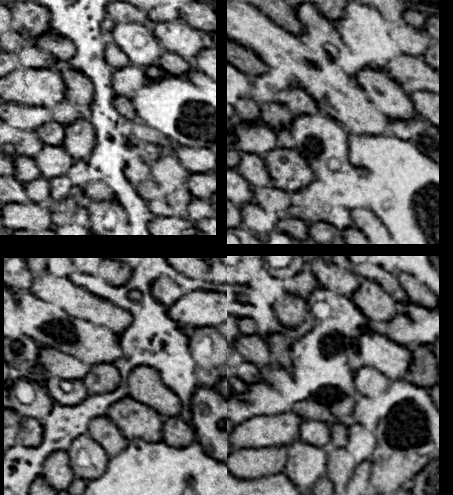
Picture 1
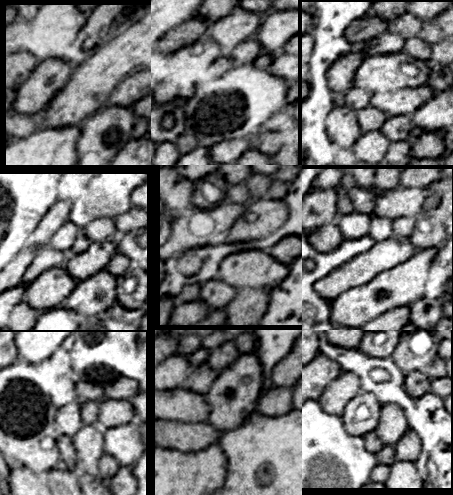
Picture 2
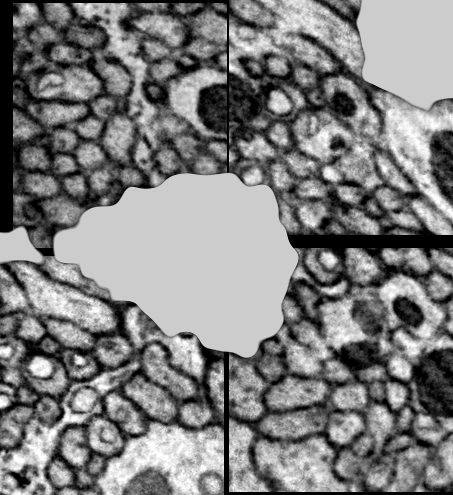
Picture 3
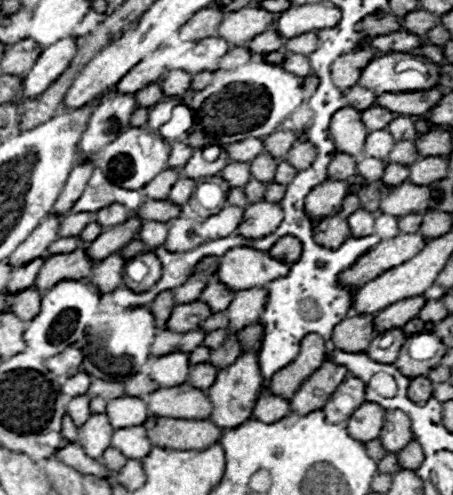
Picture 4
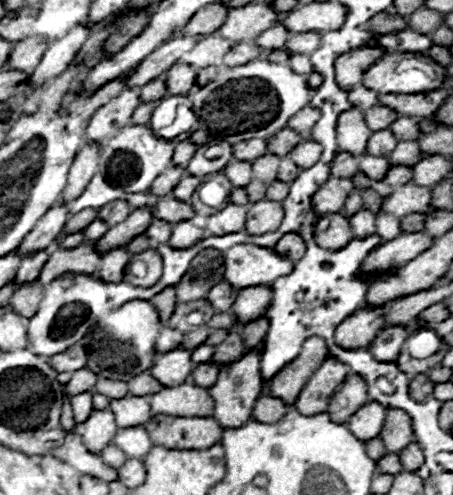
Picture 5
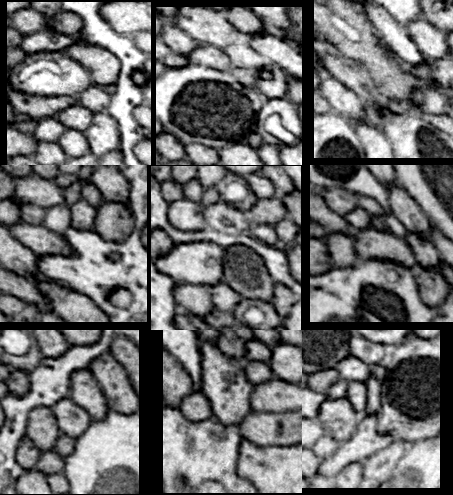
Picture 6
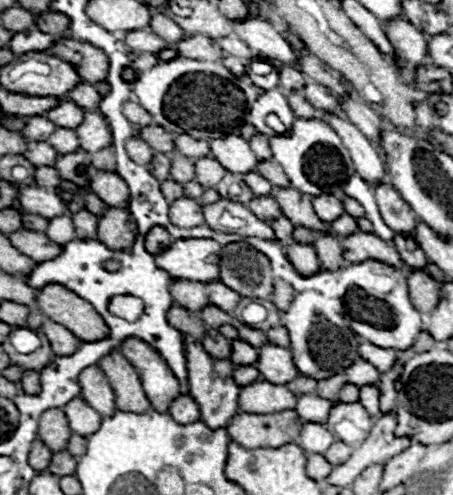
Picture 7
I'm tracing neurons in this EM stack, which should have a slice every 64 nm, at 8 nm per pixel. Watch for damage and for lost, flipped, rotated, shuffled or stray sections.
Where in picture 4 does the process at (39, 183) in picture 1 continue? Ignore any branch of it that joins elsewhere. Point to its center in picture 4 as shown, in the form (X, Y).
(393, 175)

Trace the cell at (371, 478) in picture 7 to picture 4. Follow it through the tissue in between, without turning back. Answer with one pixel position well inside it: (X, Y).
(97, 491)

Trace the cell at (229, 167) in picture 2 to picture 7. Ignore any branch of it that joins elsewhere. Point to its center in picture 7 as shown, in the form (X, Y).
(209, 171)

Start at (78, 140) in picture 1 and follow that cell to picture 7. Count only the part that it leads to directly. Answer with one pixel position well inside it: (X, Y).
(94, 134)

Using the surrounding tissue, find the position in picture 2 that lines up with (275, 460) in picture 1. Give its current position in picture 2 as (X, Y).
(162, 435)

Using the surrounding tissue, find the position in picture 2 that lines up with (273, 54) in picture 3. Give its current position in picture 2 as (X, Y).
(172, 74)

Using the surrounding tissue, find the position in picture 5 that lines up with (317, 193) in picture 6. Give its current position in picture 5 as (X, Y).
(143, 202)

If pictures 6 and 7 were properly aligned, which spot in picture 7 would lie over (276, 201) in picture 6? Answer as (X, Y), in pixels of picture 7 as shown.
(277, 200)

